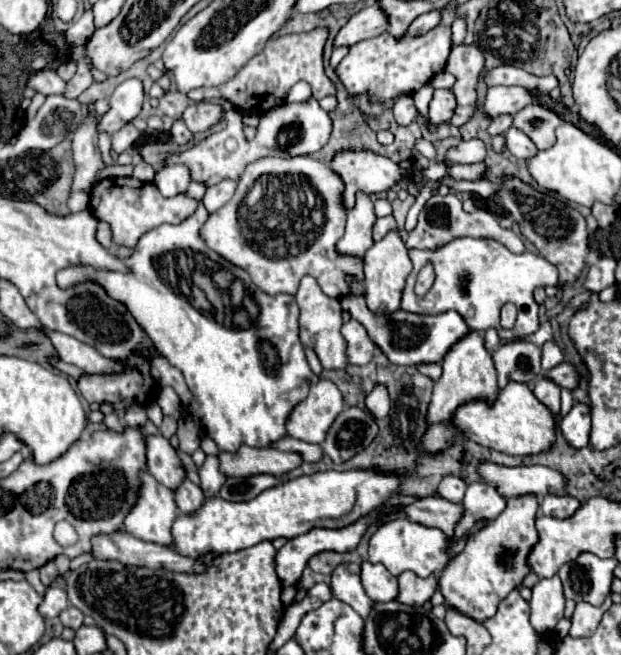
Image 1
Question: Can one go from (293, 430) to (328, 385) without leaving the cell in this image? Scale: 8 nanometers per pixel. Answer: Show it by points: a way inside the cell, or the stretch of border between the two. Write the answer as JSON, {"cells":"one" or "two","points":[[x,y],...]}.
{"cells":"one","points":[[315,406]]}

